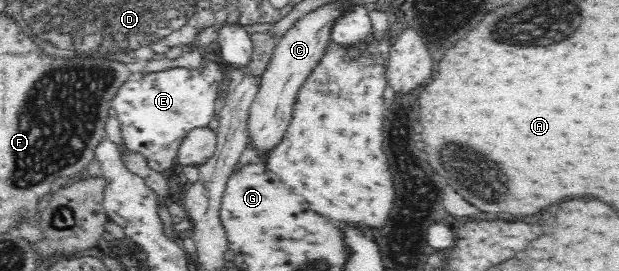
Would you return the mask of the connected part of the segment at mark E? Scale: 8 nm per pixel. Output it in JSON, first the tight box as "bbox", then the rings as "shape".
{"bbox":[110,58,226,172],"shape":[[[213,58],[193,69],[169,68],[120,84],[110,100],[110,108],[115,110],[120,122],[122,156],[141,155],[155,172],[176,167],[179,147],[188,132],[209,127],[209,122],[215,120],[215,102],[219,98],[219,89],[226,84],[226,69],[220,59]]]}

